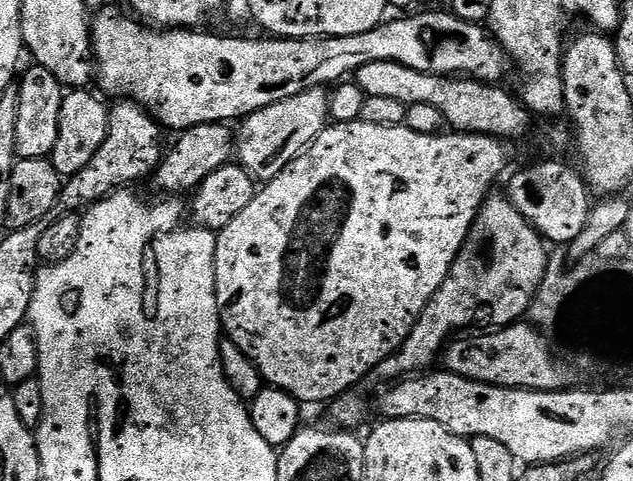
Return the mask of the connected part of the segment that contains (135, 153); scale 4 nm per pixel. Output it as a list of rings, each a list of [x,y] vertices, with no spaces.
[[[121,99],[110,108],[109,126],[107,127],[107,139],[103,143],[103,147],[99,147],[99,151],[95,151],[95,159],[91,159],[91,163],[87,163],[87,167],[83,167],[83,171],[79,171],[74,177],[68,178],[67,184],[62,188],[60,204],[66,210],[81,211],[86,207],[93,205],[96,201],[101,201],[109,194],[118,192],[122,187],[129,187],[132,181],[141,181],[157,172],[158,165],[161,164],[163,156],[163,145],[161,149],[161,133],[162,126],[157,124],[156,117],[149,112],[143,105],[128,99]]]

